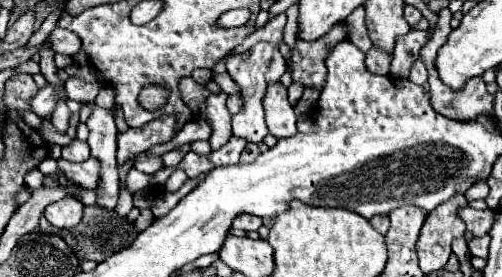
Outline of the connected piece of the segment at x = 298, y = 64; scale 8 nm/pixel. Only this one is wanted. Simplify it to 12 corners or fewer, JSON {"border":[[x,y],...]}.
{"border":[[335,25],[317,41],[297,39],[291,57],[293,81],[321,89],[325,55],[347,39]]}

